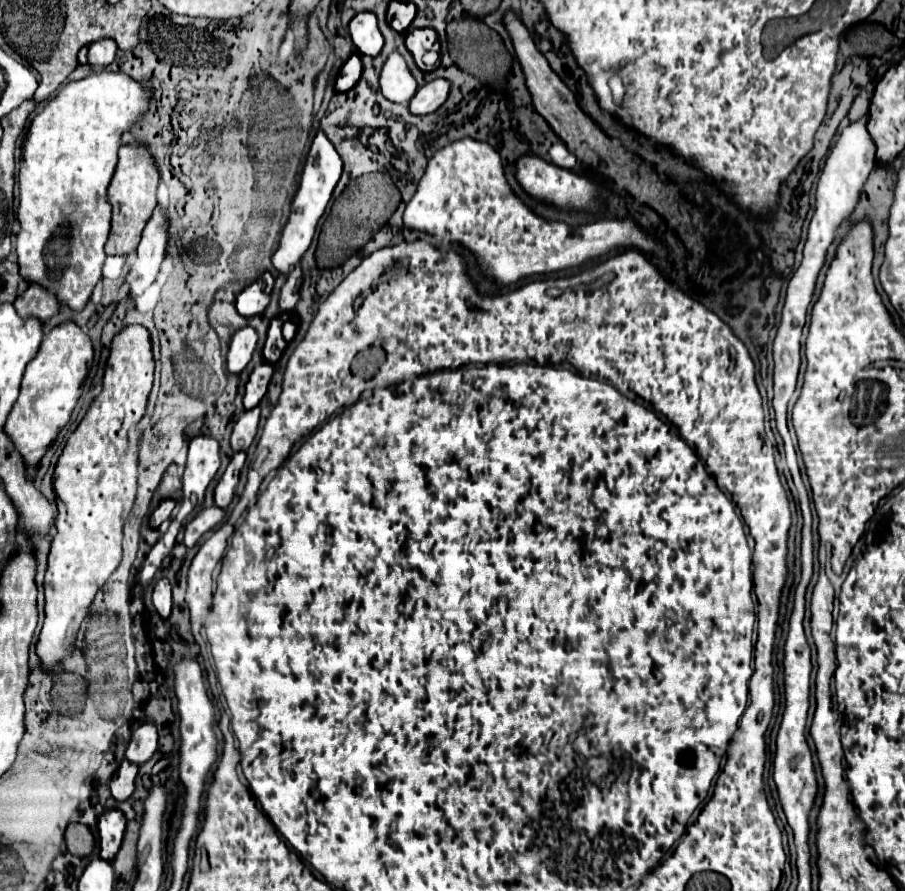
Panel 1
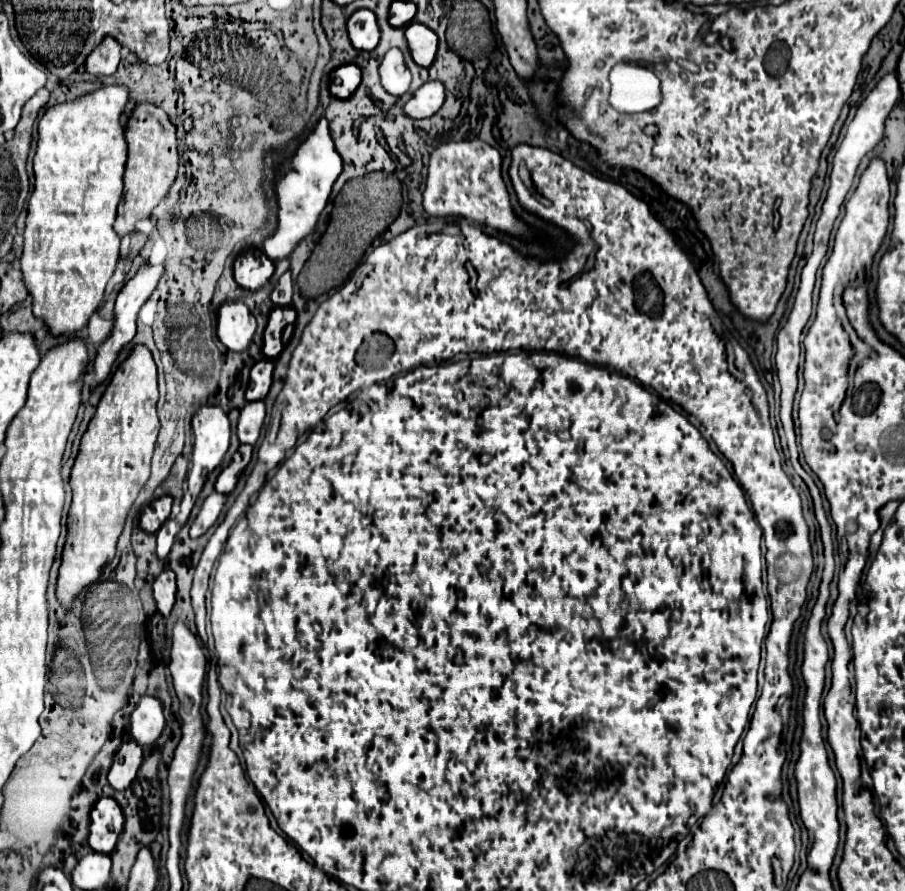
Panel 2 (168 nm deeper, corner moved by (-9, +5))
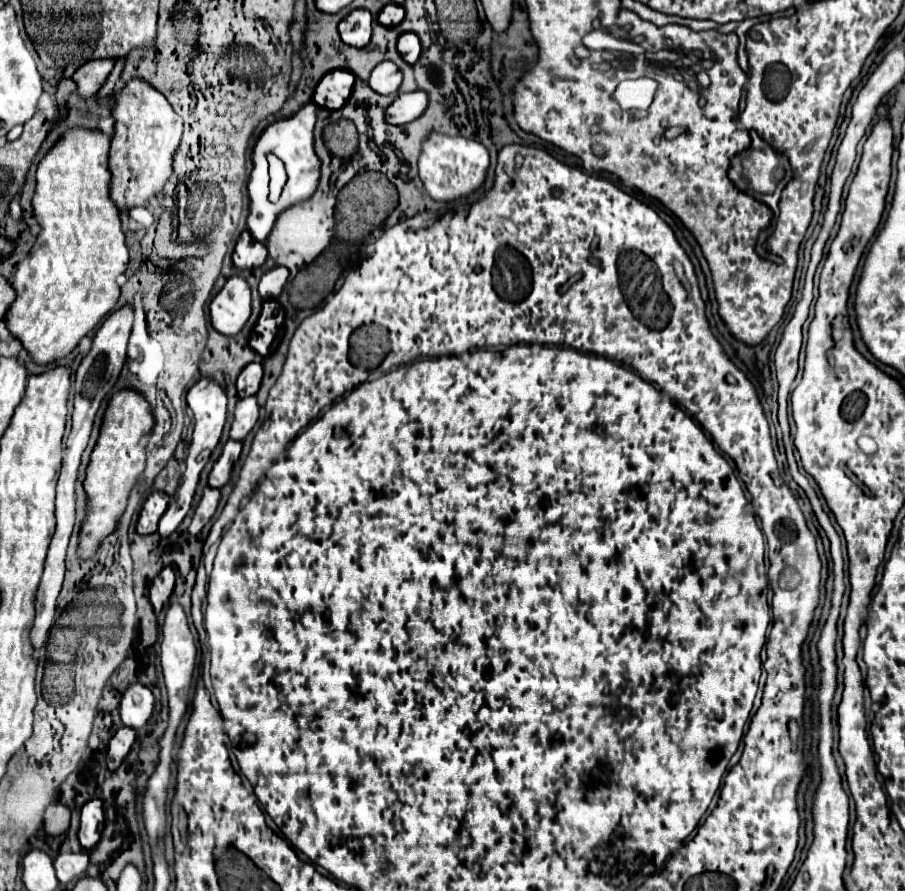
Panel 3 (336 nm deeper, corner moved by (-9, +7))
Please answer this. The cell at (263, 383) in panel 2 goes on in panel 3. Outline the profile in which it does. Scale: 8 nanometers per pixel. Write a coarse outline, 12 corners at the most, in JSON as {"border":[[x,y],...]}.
{"border":[[249,363],[237,377],[239,397],[255,395],[263,367]]}

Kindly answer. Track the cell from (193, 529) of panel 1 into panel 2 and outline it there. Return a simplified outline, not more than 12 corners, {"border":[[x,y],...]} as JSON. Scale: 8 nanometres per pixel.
{"border":[[211,493],[191,525],[191,539],[217,521],[227,497]]}

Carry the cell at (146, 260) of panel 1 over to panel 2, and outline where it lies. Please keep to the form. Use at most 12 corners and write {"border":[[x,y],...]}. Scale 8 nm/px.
{"border":[[143,263],[123,285],[115,325],[95,357],[95,383],[105,381],[123,345],[133,339],[137,313],[165,265]]}

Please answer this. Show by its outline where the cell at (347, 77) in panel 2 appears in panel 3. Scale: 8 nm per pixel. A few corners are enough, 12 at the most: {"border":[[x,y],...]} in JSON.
{"border":[[331,71],[319,81],[313,103],[337,111],[355,77]]}

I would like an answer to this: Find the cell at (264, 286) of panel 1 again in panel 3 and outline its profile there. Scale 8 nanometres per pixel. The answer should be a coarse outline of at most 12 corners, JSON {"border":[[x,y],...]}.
{"border":[[249,231],[237,239],[233,263],[253,269],[267,259],[265,243]]}

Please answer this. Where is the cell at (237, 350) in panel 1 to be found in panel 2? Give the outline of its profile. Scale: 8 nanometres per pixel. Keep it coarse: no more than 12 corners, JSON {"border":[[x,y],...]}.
{"border":[[243,301],[221,305],[217,337],[229,351],[251,345],[255,317]]}

